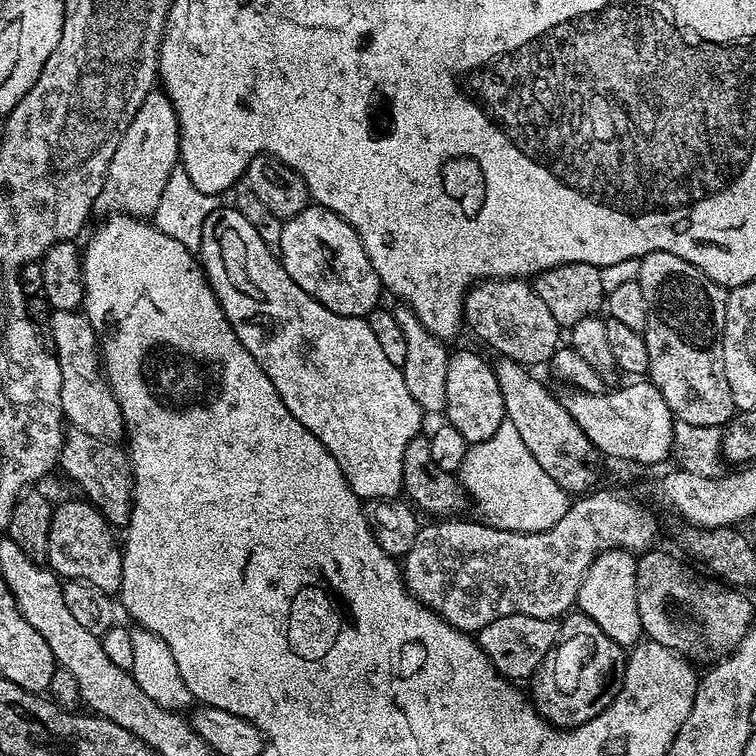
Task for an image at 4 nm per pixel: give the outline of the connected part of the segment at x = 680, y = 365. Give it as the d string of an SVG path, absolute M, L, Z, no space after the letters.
M669 252L639 257L648 320L642 335L649 354L647 379L666 398L673 417L692 426L723 429L737 411L724 369L724 319L728 292L705 272Z

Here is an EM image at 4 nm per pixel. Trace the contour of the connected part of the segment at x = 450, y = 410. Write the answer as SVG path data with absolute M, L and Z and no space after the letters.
M468 348L462 349L461 352L453 351L449 355L446 366L446 406L444 412L447 423L452 424L454 430L458 430L458 434L462 434L462 438L466 438L469 446L478 442L486 442L486 438L490 438L490 434L494 434L494 430L498 430L498 426L506 418L502 390L498 390L495 367L491 363L487 364L478 353L471 352Z

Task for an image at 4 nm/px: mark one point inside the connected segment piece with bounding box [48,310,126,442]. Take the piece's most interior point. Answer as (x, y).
(88, 403)

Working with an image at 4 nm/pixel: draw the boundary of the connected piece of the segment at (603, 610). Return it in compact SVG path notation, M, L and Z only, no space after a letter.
M612 548L602 552L584 575L582 586L576 595L579 611L589 616L598 626L602 626L602 634L621 648L628 650L641 643L642 629L636 605L636 562L633 553L622 548Z

